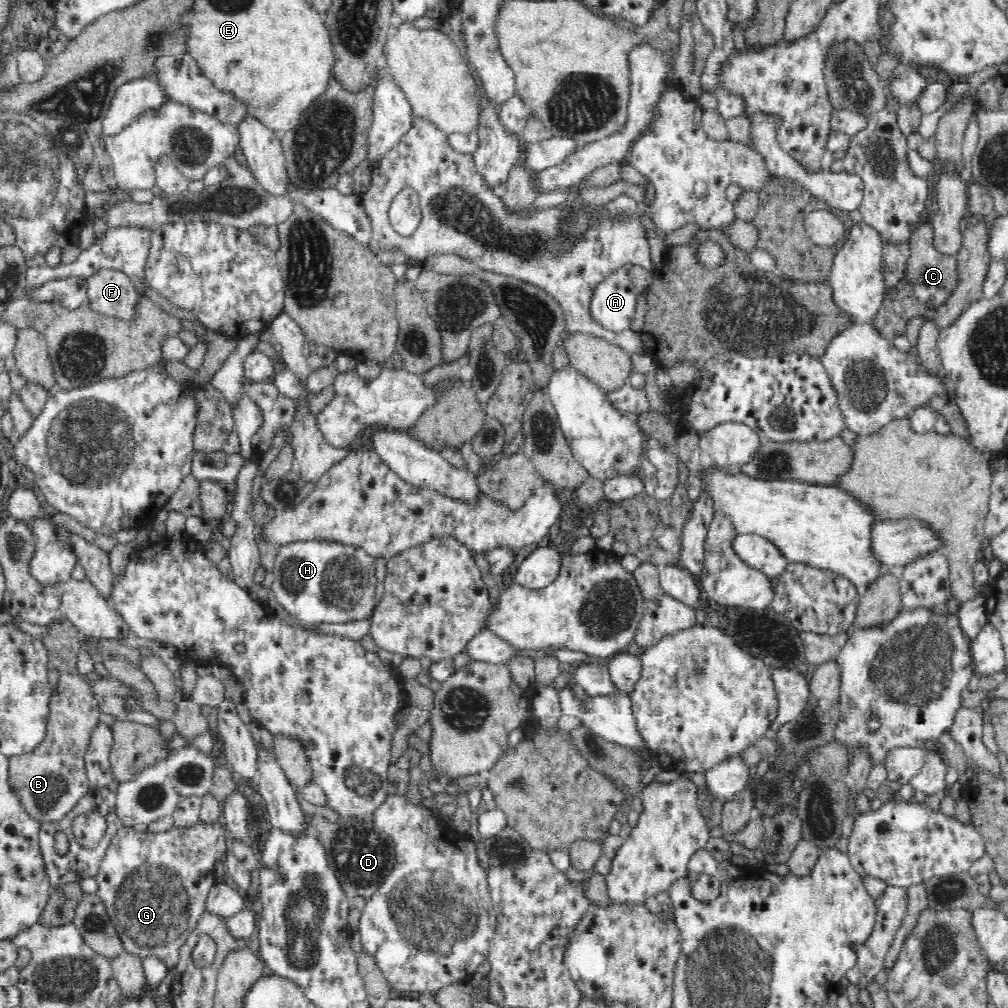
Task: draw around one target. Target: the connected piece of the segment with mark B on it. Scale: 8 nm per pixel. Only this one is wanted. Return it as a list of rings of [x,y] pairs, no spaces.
[[[61,672],[58,686],[50,697],[46,732],[42,742],[34,750],[20,756],[12,756],[9,761],[9,784],[18,802],[24,807],[28,816],[42,824],[57,824],[65,816],[75,811],[77,802],[93,791],[85,771],[85,754],[90,746],[91,735],[99,724],[99,706],[94,698],[91,684],[75,672]]]

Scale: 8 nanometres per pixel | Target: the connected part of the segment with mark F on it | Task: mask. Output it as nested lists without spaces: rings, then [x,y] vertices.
[[[102,269],[86,279],[87,299],[95,312],[107,316],[134,318],[134,306],[138,300],[132,281],[123,272]]]

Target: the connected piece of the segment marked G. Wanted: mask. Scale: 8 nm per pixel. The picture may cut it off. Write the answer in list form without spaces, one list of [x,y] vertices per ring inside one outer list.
[[[221,818],[216,822],[198,819],[192,826],[175,827],[166,832],[138,832],[122,825],[104,852],[96,882],[97,895],[123,945],[123,950],[138,955],[142,960],[156,956],[169,968],[178,964],[178,950],[206,910],[206,898],[217,884],[214,864],[224,861],[229,850],[227,831]]]

